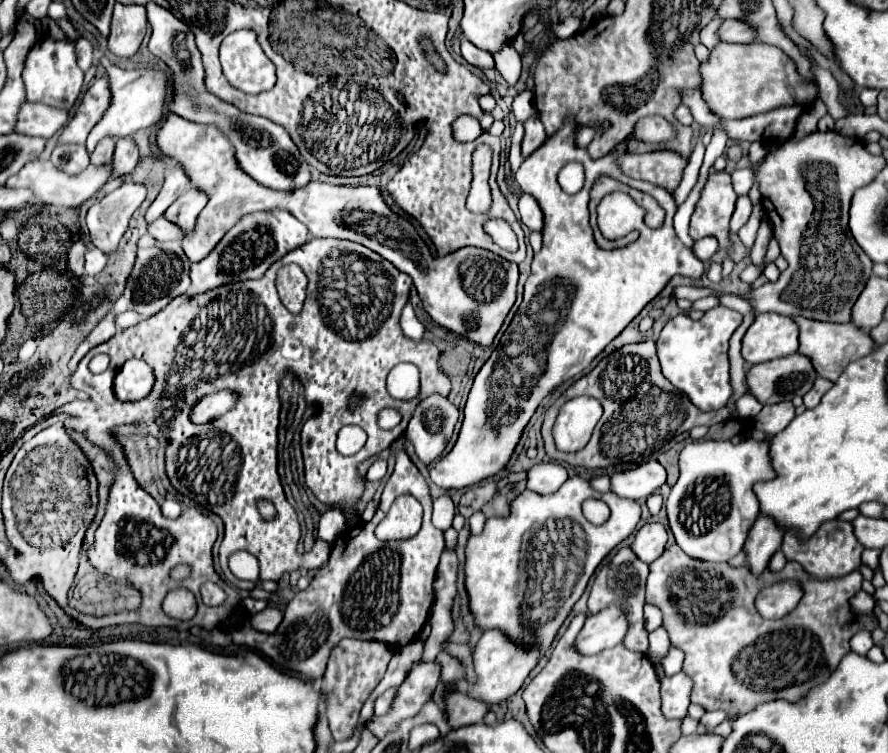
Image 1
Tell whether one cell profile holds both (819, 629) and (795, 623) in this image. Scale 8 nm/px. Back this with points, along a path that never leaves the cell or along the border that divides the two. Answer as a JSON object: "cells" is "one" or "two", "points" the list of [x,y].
{"cells":"one","points":[[807,623]]}

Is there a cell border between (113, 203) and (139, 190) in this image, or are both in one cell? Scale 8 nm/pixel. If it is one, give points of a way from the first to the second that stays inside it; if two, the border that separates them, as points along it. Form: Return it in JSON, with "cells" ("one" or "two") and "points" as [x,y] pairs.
{"cells":"one","points":[[126,201]]}

